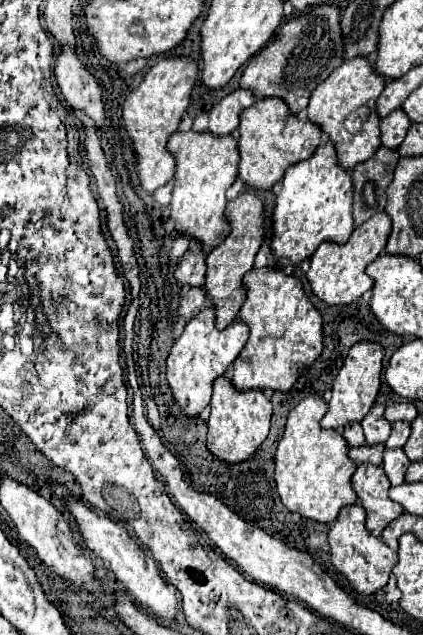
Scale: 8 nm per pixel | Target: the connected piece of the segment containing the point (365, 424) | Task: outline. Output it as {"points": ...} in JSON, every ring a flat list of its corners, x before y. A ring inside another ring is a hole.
{"points":[[372,406,360,424,364,428,364,436,366,436,364,444,366,446,384,444,392,430,390,422,384,418,384,406]]}

